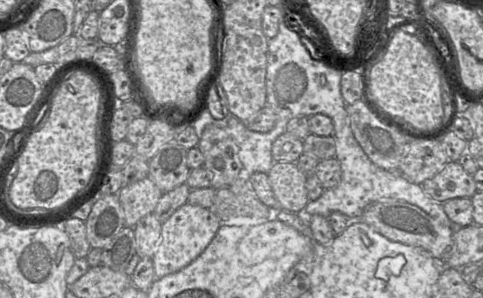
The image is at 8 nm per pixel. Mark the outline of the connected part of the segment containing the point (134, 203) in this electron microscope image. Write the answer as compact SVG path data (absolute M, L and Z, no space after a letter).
M148 177L123 185L117 195L124 214L124 225L134 227L142 217L153 213L162 194Z

